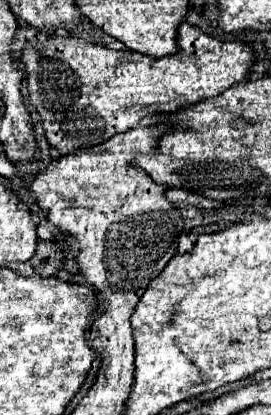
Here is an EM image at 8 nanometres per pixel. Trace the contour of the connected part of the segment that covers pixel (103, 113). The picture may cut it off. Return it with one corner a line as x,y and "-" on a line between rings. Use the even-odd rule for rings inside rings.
182,24
178,34
180,50
172,56
150,58
138,52
116,52
104,46
88,44
80,38
60,38
38,34
36,48
28,46
22,52
22,64
28,74
28,90
30,104
40,112
42,126
46,130
48,142
60,152
76,152
82,148
90,148
110,140
114,134
126,132
138,126
144,118
166,116
170,112
180,110
184,104
196,104
200,100
212,98
228,90
230,86
244,82
250,74
250,66
254,64
254,50
248,44
238,40
216,40
210,34
202,32
194,24

